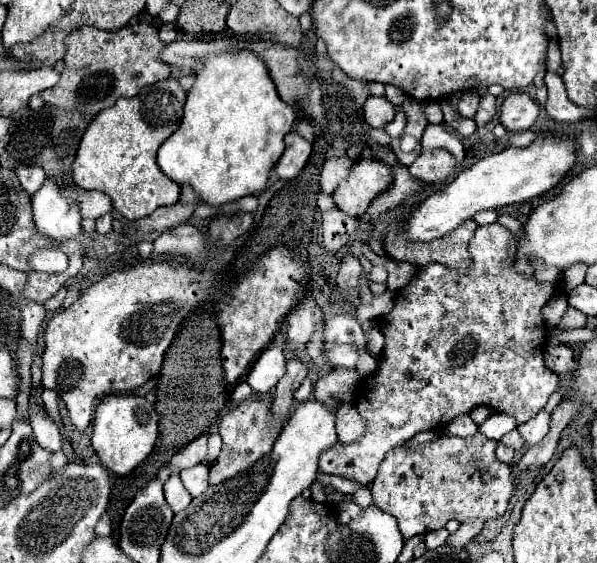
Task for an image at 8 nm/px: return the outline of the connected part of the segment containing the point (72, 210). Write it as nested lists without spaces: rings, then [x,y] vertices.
[[[47,180],[41,190],[31,198],[33,222],[39,234],[51,240],[69,240],[81,234],[79,208],[63,194],[53,180]]]

